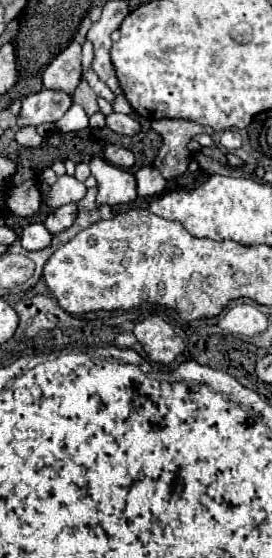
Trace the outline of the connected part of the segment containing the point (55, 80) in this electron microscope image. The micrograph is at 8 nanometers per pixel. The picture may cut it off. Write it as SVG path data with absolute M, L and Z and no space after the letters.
M71 42L43 72L43 86L47 90L73 92L81 80L81 44Z

